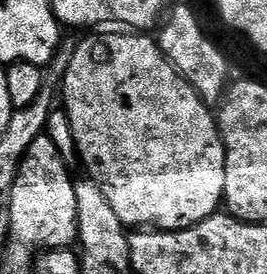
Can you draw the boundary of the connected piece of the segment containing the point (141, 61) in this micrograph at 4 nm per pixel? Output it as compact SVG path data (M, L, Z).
M122 30L119 36L94 36L98 34L90 34L87 40L77 41L74 53L72 54L72 62L68 66L66 76L63 78L60 85L60 100L64 105L66 113L68 114L68 122L72 126L72 134L74 135L74 147L78 149L78 155L80 157L81 167L86 167L88 171L89 179L97 182L100 186L100 190L104 190L104 198L108 198L108 203L112 206L112 210L116 210L116 214L120 214L122 223L127 226L149 226L154 230L165 230L171 232L177 228L190 228L193 224L198 224L204 218L214 215L215 212L219 211L220 205L224 200L224 170L226 169L226 151L222 145L222 136L218 132L218 122L215 113L212 111L211 105L207 104L202 97L196 94L196 90L190 85L190 83L181 76L177 70L175 70L173 64L166 59L165 54L161 48L158 47L158 41L153 35L150 34L139 34L134 30Z

